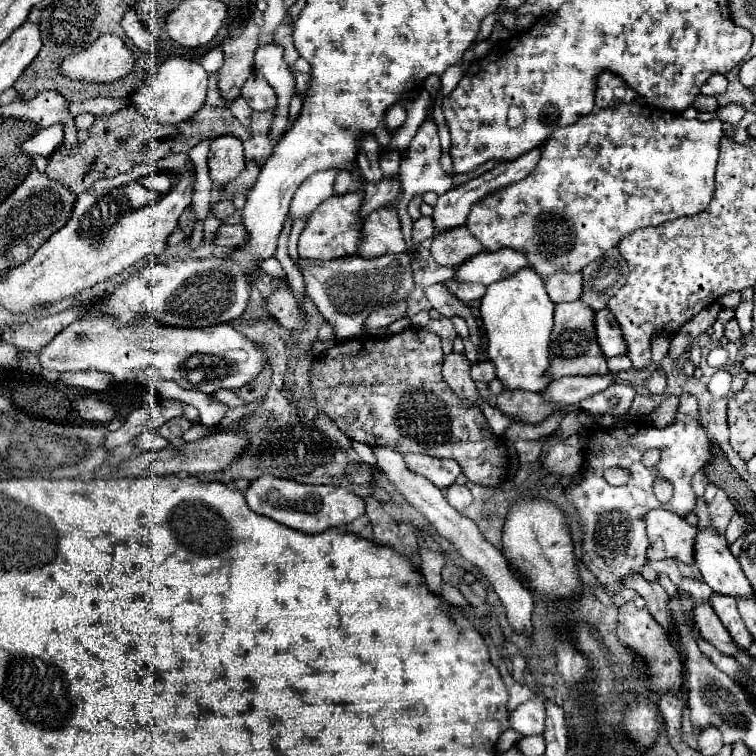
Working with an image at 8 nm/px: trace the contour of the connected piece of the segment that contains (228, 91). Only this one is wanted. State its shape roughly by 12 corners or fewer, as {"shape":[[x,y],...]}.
{"shape":[[228,57],[218,71],[224,101],[240,97],[252,61]]}

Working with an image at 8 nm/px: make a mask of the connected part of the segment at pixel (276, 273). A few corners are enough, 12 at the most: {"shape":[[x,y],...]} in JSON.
{"shape":[[274,257],[262,261],[260,269],[276,279],[286,279],[284,269]]}

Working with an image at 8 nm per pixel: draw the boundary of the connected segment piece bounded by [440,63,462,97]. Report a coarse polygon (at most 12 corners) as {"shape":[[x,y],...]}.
{"shape":[[462,63],[442,75],[442,97],[452,93],[462,79]]}

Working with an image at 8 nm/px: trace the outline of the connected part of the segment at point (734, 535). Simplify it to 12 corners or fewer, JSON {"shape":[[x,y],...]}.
{"shape":[[732,517],[726,541],[732,545],[744,531],[744,517]]}

